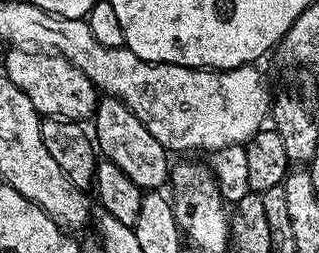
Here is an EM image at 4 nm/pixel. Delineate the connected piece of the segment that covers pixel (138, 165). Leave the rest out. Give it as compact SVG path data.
M99 98L98 108L92 116L93 123L92 135L96 140L97 150L105 158L120 165L120 169L124 169L124 173L128 173L128 177L132 177L132 181L136 181L138 187L158 189L163 186L162 182L165 184L169 180L172 163L171 160L166 160L168 158L166 147L160 145L160 141L156 141L156 137L148 133L148 129L144 129L140 117L131 113L128 105L124 105L121 99Z

